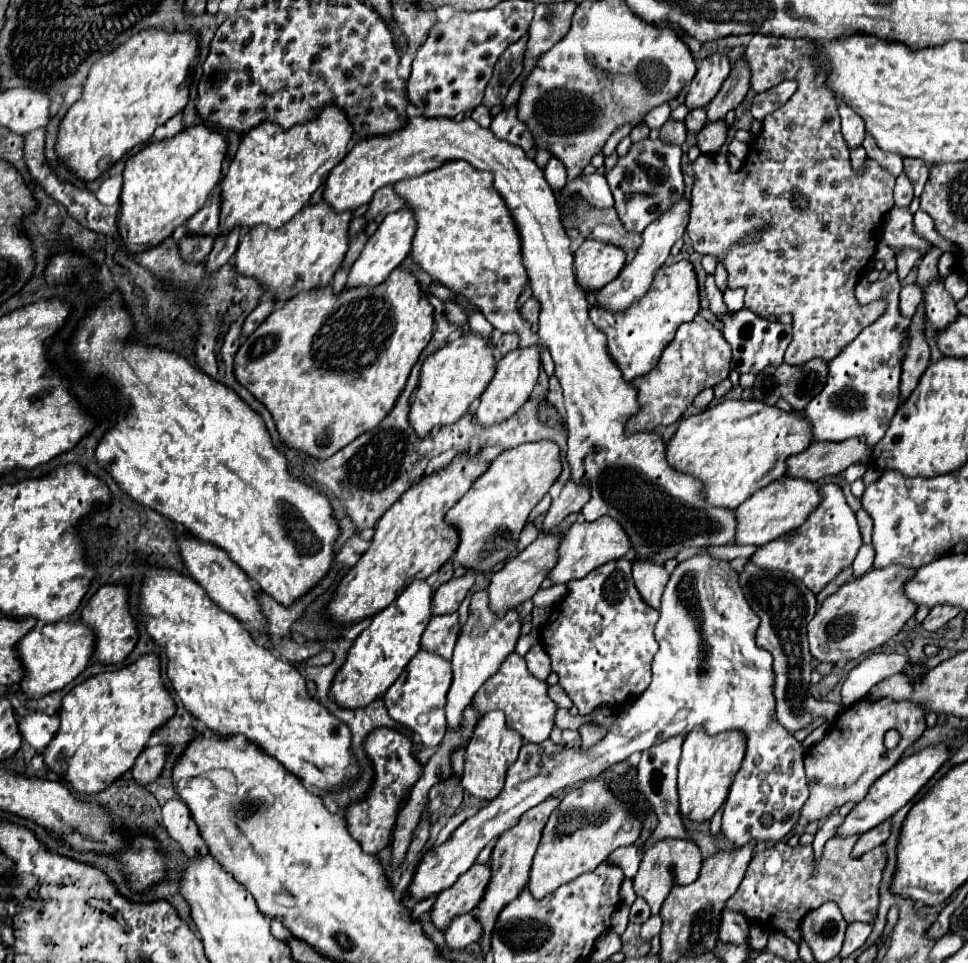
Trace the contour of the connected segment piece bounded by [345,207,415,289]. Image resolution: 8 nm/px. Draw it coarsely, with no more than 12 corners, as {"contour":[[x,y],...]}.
{"contour":[[409,209],[383,219],[345,289],[377,287],[411,251]]}

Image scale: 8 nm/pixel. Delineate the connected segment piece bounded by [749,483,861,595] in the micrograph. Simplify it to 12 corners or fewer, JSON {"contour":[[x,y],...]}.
{"contour":[[837,483],[749,563],[815,595],[853,565],[861,533]]}

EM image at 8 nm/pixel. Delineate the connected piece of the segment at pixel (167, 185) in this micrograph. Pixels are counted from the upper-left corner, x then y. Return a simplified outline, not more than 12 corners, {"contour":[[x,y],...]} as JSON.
{"contour":[[197,125],[123,171],[117,223],[143,253],[219,183],[227,141]]}

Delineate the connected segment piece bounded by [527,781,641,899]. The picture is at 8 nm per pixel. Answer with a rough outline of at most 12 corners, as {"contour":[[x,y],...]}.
{"contour":[[605,781],[569,791],[527,883],[543,899],[635,843],[637,809]]}

